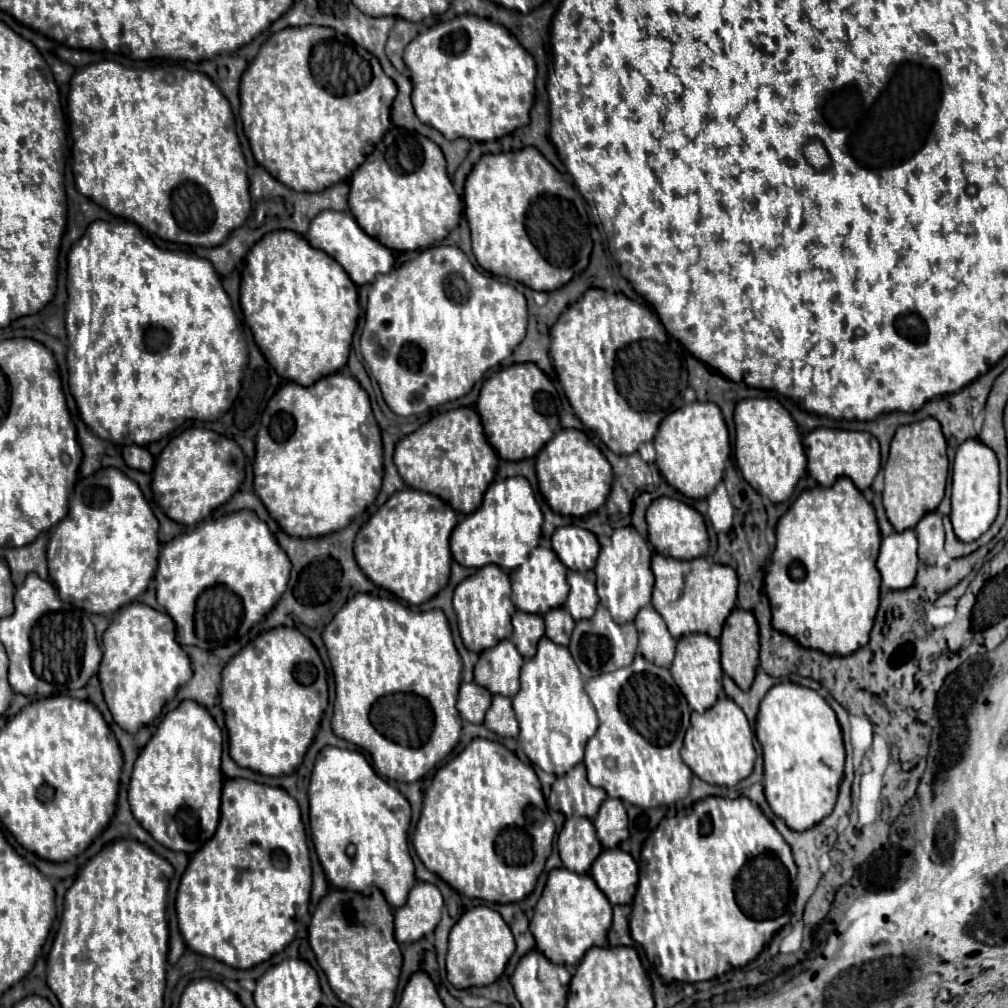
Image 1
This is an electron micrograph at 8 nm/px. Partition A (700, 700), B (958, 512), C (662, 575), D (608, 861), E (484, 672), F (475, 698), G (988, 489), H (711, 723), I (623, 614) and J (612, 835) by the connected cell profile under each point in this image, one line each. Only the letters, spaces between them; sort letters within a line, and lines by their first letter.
A
B G
C
D
E
F
H
I
J

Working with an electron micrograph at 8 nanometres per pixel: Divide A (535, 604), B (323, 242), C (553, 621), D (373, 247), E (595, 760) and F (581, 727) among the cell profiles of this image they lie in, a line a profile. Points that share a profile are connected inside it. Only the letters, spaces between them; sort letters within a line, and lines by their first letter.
A
B D
C
E
F

